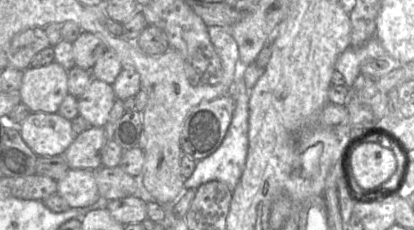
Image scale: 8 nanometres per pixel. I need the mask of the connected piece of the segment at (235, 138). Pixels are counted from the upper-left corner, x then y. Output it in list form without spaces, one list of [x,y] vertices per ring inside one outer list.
[[[240,69],[239,74],[234,78],[228,92],[229,96],[231,96],[235,102],[235,109],[226,135],[216,151],[197,162],[194,172],[184,182],[185,189],[197,189],[200,185],[209,181],[223,182],[232,191],[236,188],[244,171],[248,152],[249,91],[245,85]]]

